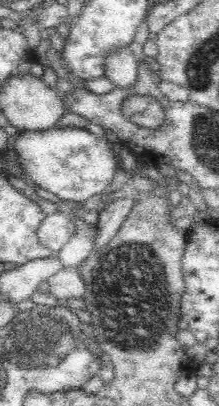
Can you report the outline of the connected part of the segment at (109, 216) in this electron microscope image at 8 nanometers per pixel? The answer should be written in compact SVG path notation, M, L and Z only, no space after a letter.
M127 197L111 201L101 211L97 222L99 237L97 237L97 243L95 243L95 250L99 250L103 245L109 244L109 241L127 220L131 209L135 207L137 198Z

